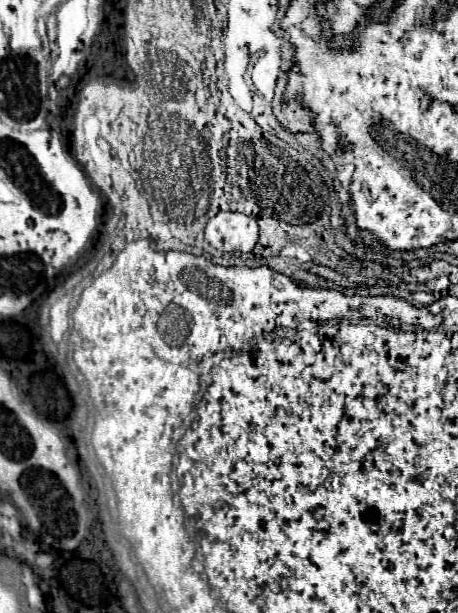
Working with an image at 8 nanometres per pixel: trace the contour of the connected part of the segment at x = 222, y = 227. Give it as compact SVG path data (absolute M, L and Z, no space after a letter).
M221 211L205 227L205 239L227 253L249 253L259 237L257 221L245 213Z

